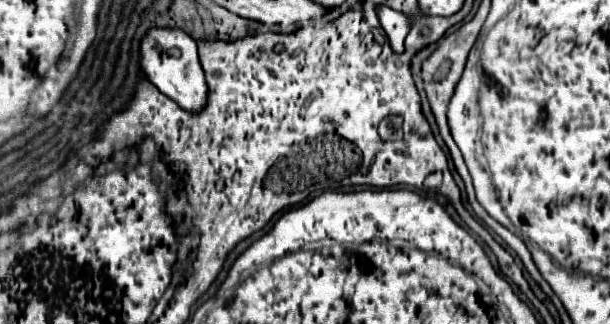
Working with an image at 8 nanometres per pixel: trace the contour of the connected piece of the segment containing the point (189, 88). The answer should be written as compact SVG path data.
M150 28L140 40L140 66L156 88L178 102L184 110L198 112L206 104L206 82L196 52L196 40L184 30Z

